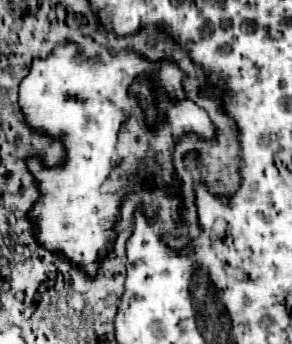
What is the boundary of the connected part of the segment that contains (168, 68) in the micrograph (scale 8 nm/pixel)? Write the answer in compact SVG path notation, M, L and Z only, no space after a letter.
M67 40L63 44L57 44L45 58L35 58L31 62L29 74L19 84L19 108L21 108L29 128L33 128L35 132L59 138L65 146L65 160L59 166L49 168L45 164L41 164L39 158L27 160L27 168L33 174L33 178L37 180L39 192L41 192L41 196L37 198L37 202L33 204L33 208L29 212L29 222L35 226L35 240L39 246L47 248L49 252L63 254L73 266L79 266L89 278L93 278L97 274L101 260L113 250L113 242L117 240L115 228L121 220L123 200L127 196L131 196L133 192L145 188L145 186L147 188L153 186L151 182L145 182L145 180L143 180L143 184L129 180L129 186L123 190L113 180L115 170L121 164L121 156L117 152L119 134L125 130L125 124L129 122L131 116L145 120L137 98L129 96L129 88L135 84L135 80L143 72L151 74L153 104L159 110L159 114L165 116L165 120L155 124L153 128L149 128L149 132L155 132L155 138L159 138L159 132L161 132L161 146L163 148L161 148L159 156L171 158L169 164L161 164L161 180L163 180L163 184L171 184L173 172L175 172L175 168L173 168L173 146L179 140L179 136L195 134L203 140L209 140L215 136L215 124L211 122L209 114L201 106L197 106L195 102L187 100L187 94L183 90L185 72L175 62L169 62L169 60L149 62L139 52L133 52L133 50L123 50L123 52L115 52L115 54L105 50L97 58L89 60L79 52L79 46L75 42Z

